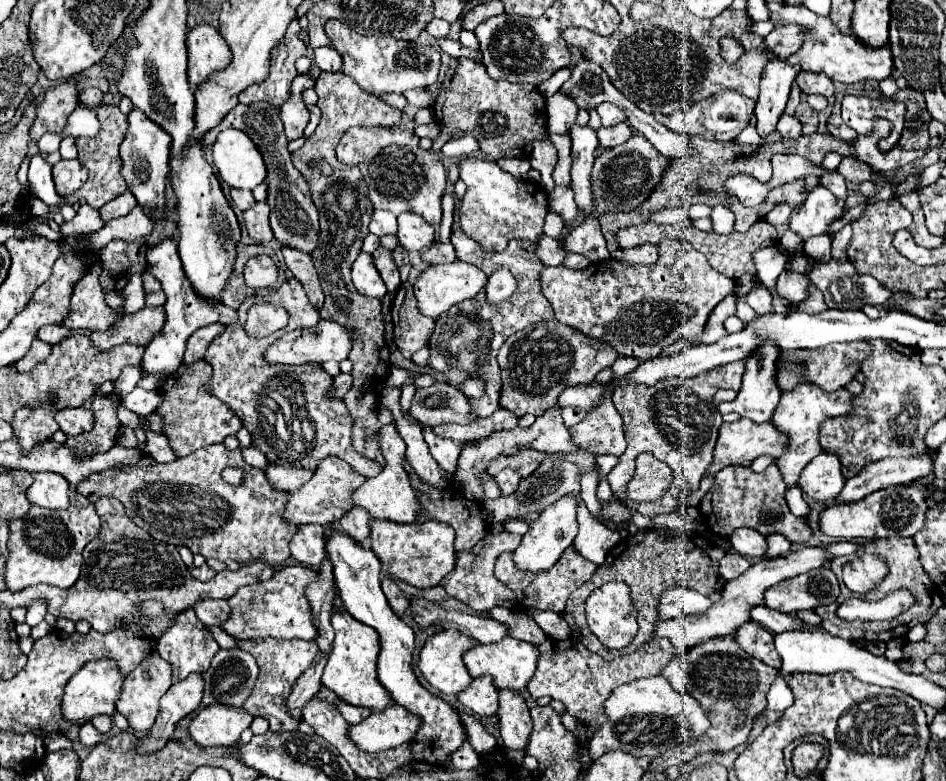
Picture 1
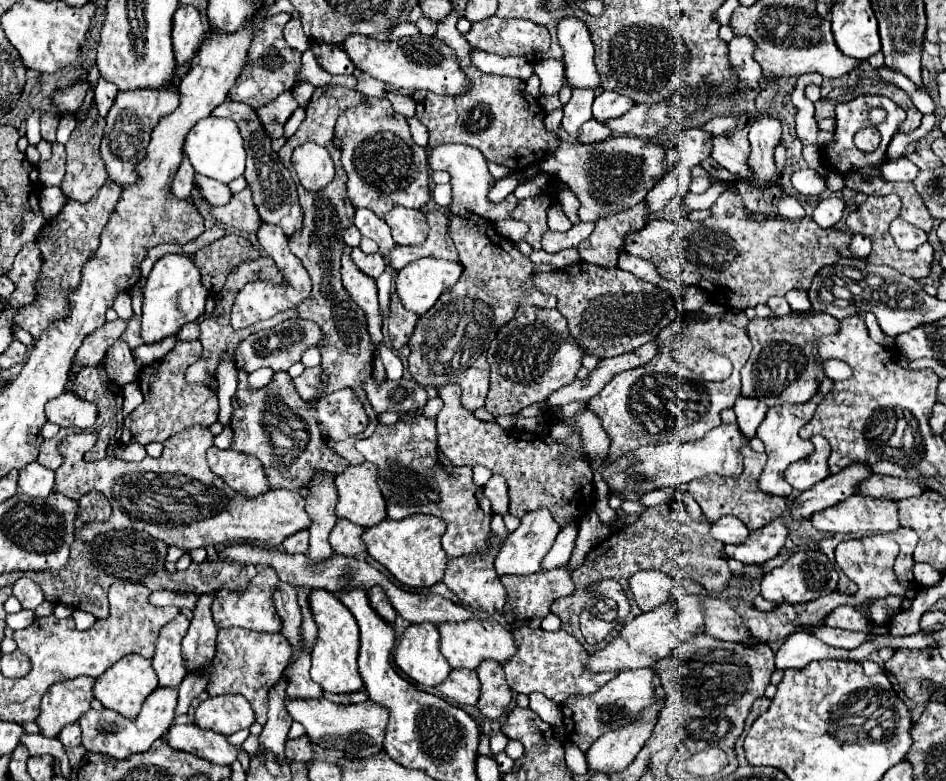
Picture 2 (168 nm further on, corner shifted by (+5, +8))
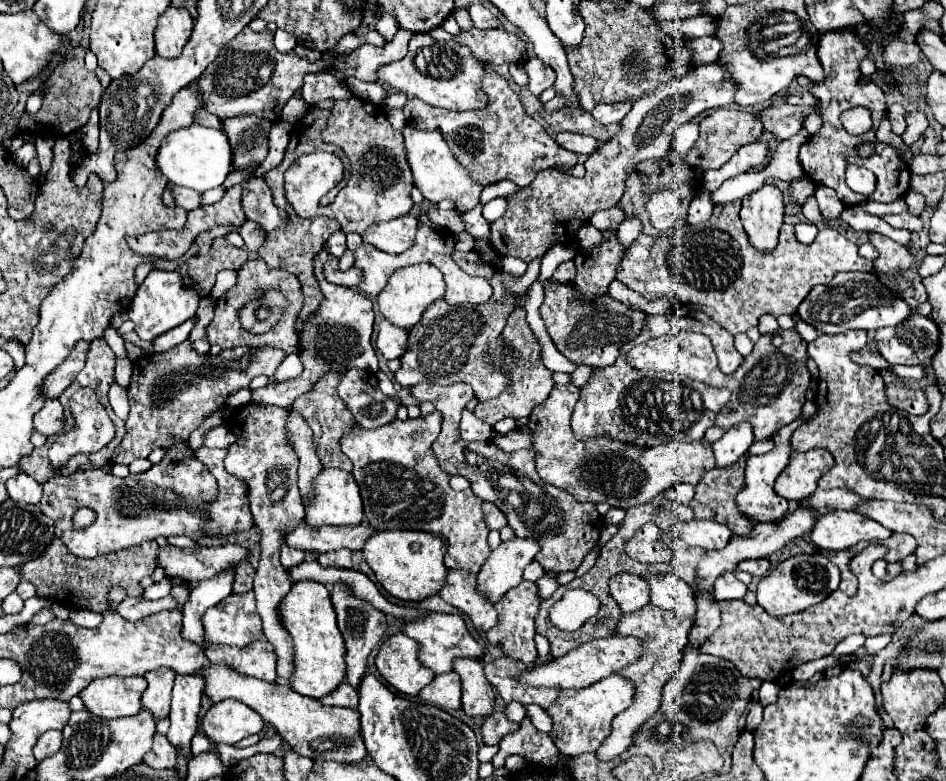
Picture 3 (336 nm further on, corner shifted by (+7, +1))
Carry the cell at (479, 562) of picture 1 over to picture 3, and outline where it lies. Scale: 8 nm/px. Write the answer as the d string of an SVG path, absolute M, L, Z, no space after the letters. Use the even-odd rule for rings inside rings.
M447 571L445 587L439 593L449 605L467 613L475 629L489 631L497 623L495 605L477 589L477 577L473 573Z

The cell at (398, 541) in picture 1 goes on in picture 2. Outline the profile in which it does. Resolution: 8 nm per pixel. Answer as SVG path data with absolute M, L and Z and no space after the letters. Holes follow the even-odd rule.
M415 514L403 520L381 520L379 524L367 528L363 532L363 542L367 546L367 552L373 560L377 560L381 566L385 566L401 584L411 588L429 588L437 582L441 582L447 556L441 548L441 536L445 532L443 520L437 520L435 516Z

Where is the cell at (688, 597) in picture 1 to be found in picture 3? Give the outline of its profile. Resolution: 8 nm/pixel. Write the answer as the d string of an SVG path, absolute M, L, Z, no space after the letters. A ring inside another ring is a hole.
M629 573L615 575L609 581L609 589L611 589L611 597L621 605L625 613L639 611L651 601L649 583L645 583L645 579L639 575L629 575Z

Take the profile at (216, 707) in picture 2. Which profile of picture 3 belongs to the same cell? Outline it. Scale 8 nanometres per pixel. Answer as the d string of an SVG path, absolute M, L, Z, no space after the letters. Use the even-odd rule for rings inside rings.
M223 699L219 703L213 703L201 719L205 737L213 743L227 745L235 745L241 739L259 733L263 725L265 721L257 713L253 713L249 707L235 699Z

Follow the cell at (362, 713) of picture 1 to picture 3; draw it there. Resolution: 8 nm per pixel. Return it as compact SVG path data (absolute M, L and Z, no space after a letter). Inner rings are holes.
M347 681L341 683L341 687L337 687L337 691L333 691L333 695L325 695L325 699L321 699L323 705L335 705L335 707L351 707L355 709L359 705L359 693L357 689L353 689Z

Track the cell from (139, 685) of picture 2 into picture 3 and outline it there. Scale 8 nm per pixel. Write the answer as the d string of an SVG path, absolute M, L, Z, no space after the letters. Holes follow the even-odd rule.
M139 675L133 677L103 677L95 679L81 691L85 709L105 717L129 717L141 711L141 695L147 687L147 681Z

